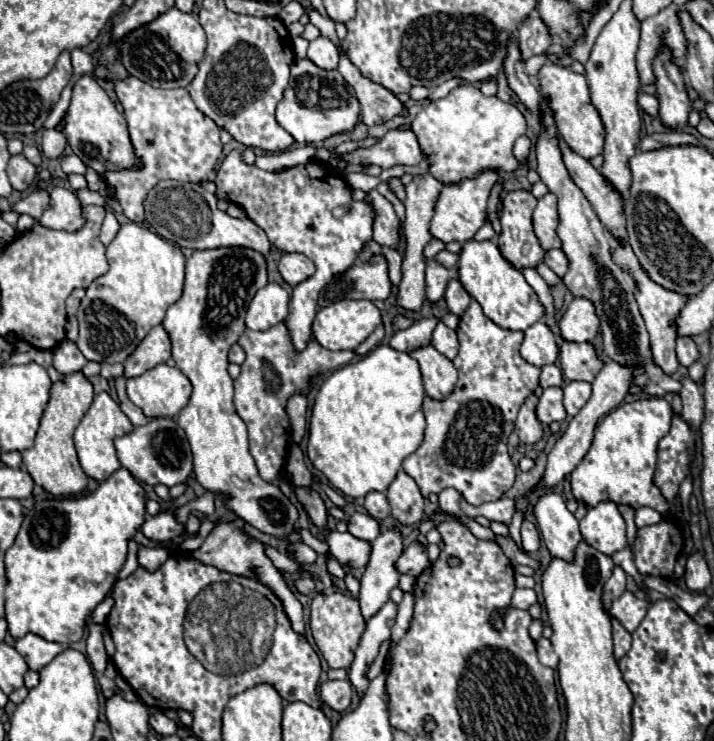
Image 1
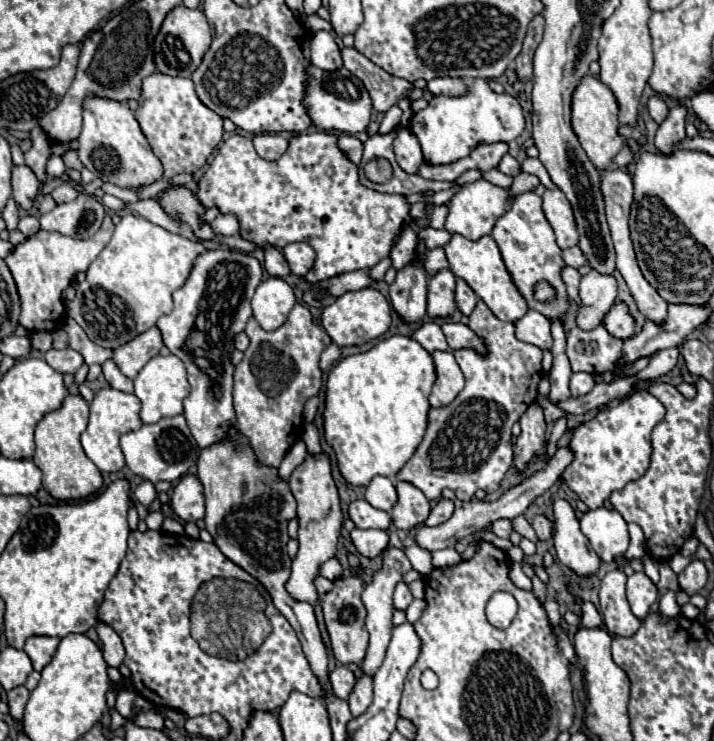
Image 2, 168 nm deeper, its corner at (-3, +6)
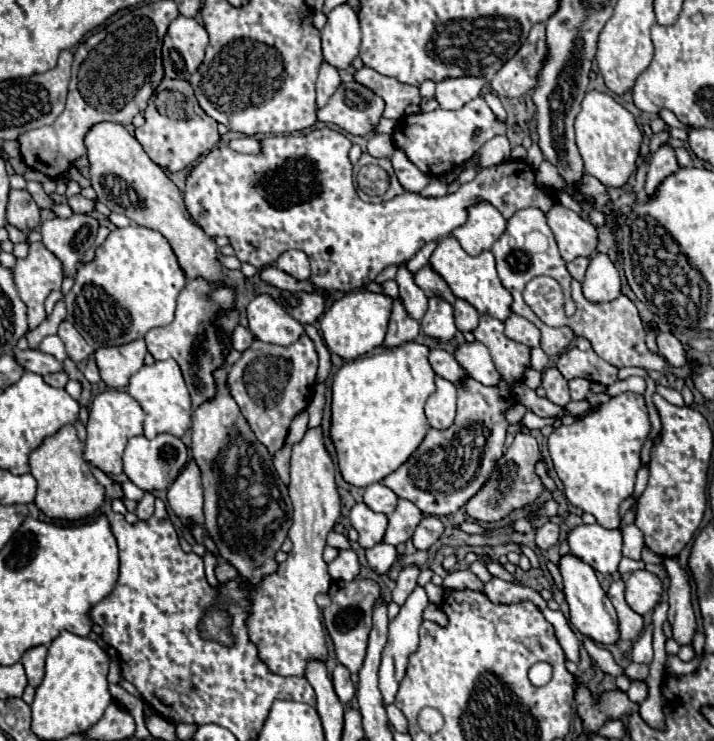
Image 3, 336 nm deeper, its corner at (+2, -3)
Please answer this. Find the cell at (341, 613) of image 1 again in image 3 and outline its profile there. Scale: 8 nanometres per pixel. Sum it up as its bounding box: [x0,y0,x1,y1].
[324,579,380,673]

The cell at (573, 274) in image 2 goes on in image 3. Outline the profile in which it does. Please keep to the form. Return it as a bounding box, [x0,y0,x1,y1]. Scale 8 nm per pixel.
[566,281,664,371]

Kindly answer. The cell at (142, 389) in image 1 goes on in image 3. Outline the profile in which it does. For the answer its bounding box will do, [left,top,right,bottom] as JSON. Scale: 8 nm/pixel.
[128,359,192,439]

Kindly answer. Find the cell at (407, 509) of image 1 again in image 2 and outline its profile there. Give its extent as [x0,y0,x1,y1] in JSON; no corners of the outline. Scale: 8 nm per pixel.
[391,482,429,530]

